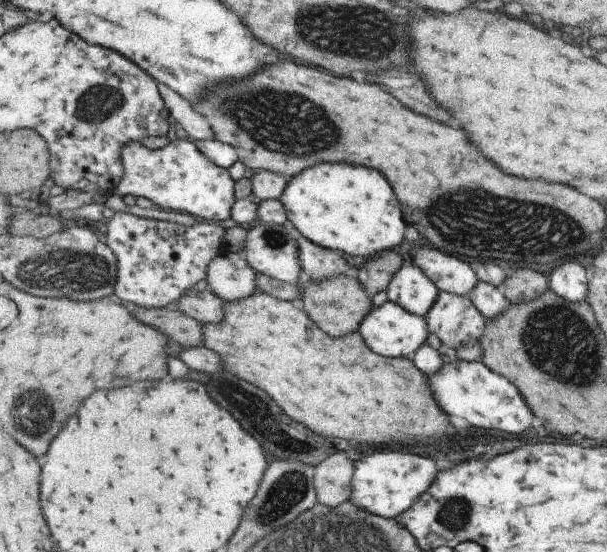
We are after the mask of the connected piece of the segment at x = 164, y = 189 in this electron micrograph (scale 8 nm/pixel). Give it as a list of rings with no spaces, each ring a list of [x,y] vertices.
[[[173,140],[163,148],[148,149],[140,141],[130,141],[122,147],[124,179],[120,180],[114,194],[146,197],[155,207],[165,211],[176,209],[198,218],[230,222],[235,206],[234,179],[230,171],[212,163],[193,141]]]

